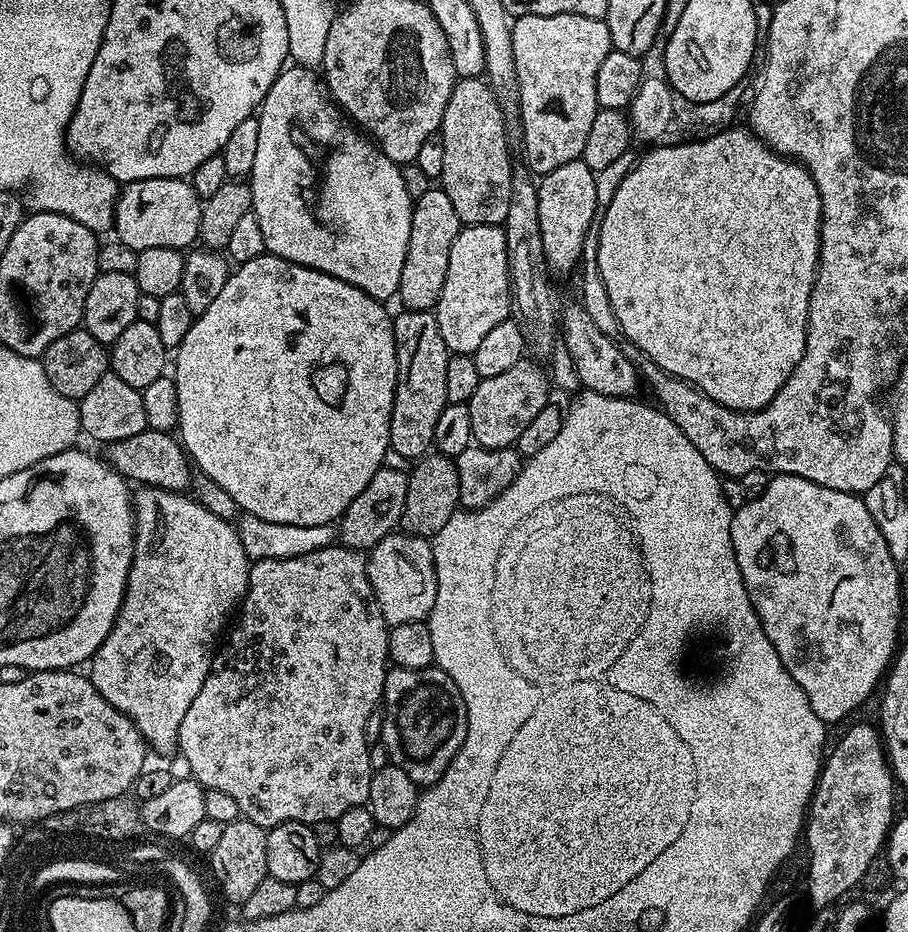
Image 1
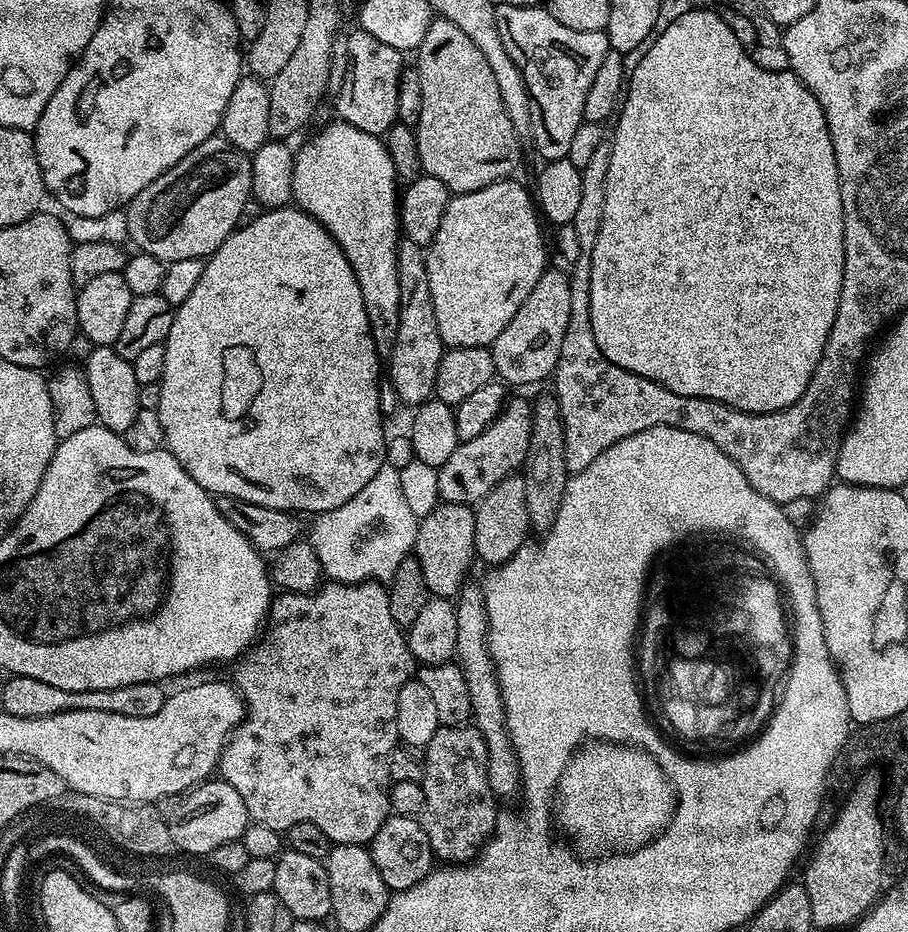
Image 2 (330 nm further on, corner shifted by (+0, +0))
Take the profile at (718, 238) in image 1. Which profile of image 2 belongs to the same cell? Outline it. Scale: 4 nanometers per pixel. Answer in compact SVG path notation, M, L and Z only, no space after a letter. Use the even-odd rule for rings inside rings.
M707 7L695 8L682 14L671 22L670 26L663 30L654 46L643 55L642 62L638 63L634 72L627 77L626 91L622 96L622 103L615 117L616 133L610 136L612 149L610 150L610 170L606 170L606 203L602 206L602 226L598 230L598 238L594 242L592 251L592 269L590 270L590 322L594 330L594 342L598 350L614 366L622 366L622 370L630 370L642 378L650 378L666 390L674 390L674 394L693 396L694 398L706 398L714 402L722 402L731 408L737 408L739 412L777 412L788 408L810 386L810 378L814 378L814 370L822 358L822 350L826 350L826 342L830 338L830 330L834 326L834 318L838 314L838 302L842 294L842 274L844 273L844 211L842 210L842 194L840 193L840 179L838 178L838 166L834 158L834 146L830 138L830 130L826 122L826 114L814 98L814 94L805 91L804 96L796 96L802 92L800 79L795 72L771 72L757 62L750 55L749 49L739 44L731 29L729 21L716 12L708 12Z

